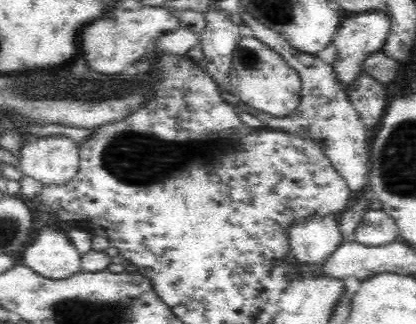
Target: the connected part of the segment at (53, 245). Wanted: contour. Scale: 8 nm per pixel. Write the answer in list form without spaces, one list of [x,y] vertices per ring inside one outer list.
[[[43,225],[39,236],[23,253],[21,264],[41,277],[62,281],[82,271],[81,257],[68,235],[55,226]]]

